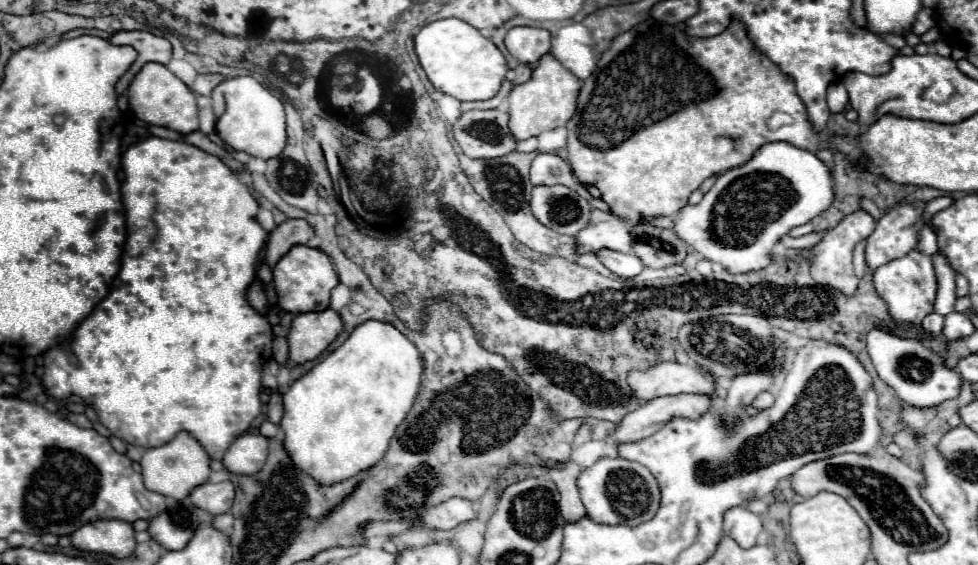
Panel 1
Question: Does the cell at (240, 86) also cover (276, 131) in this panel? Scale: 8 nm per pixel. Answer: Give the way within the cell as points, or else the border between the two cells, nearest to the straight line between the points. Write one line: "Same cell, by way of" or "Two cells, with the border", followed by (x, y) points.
Same cell, by way of (263, 108)

